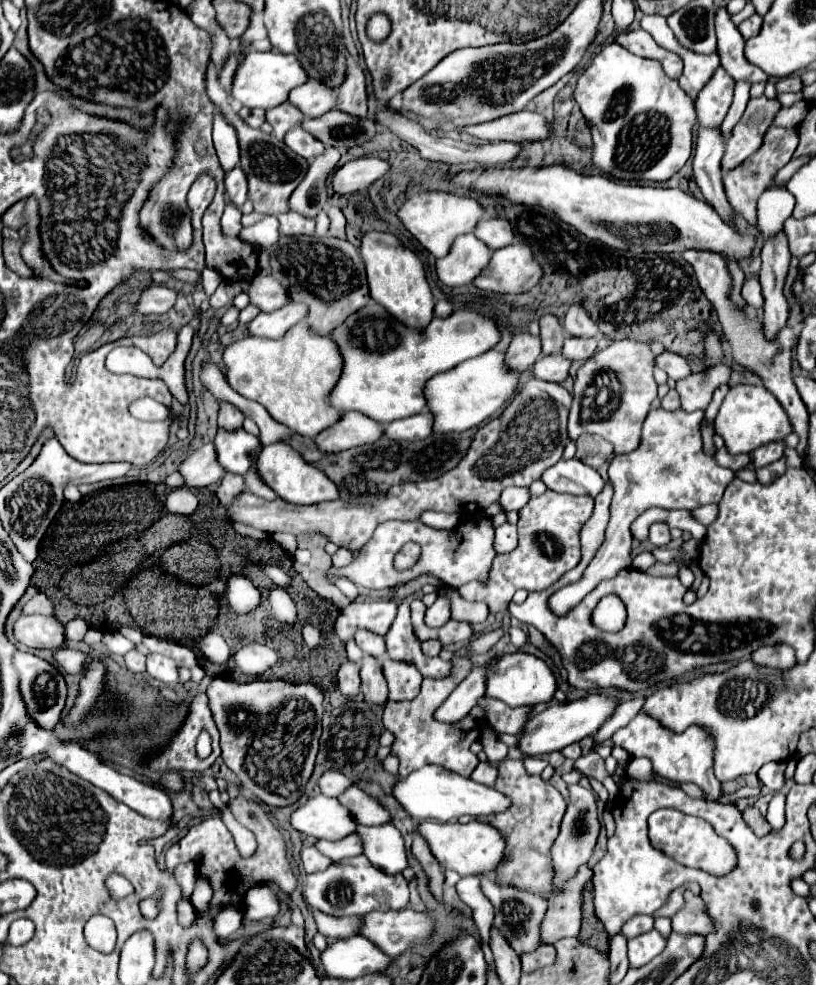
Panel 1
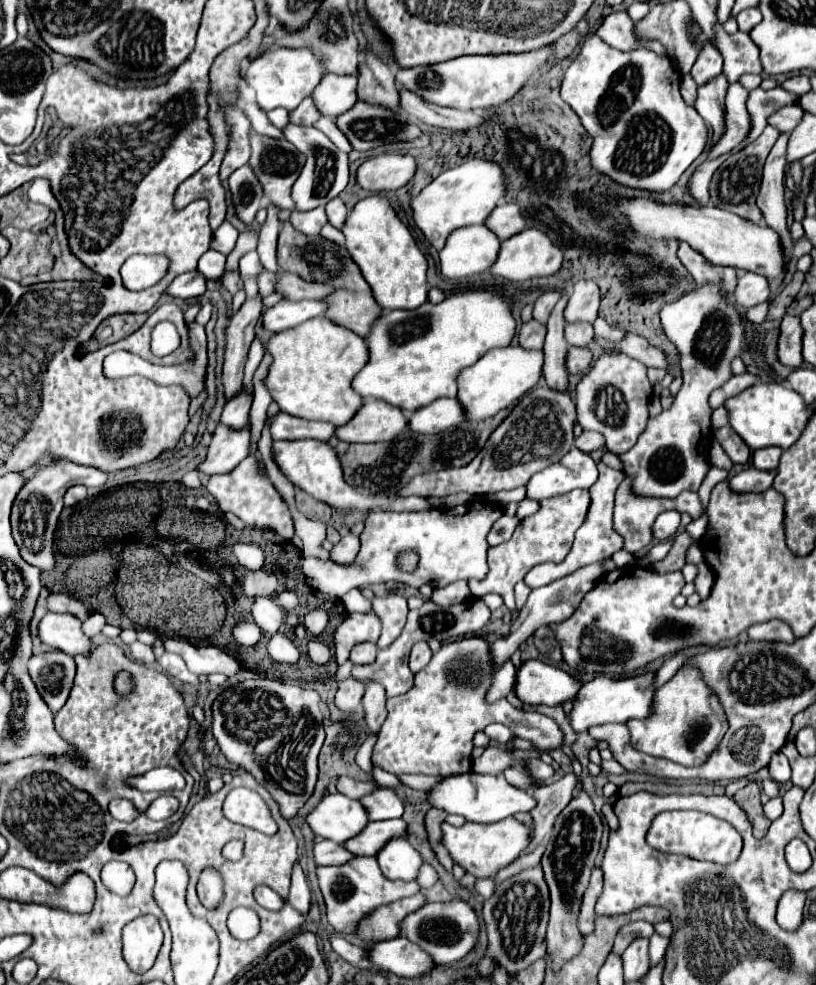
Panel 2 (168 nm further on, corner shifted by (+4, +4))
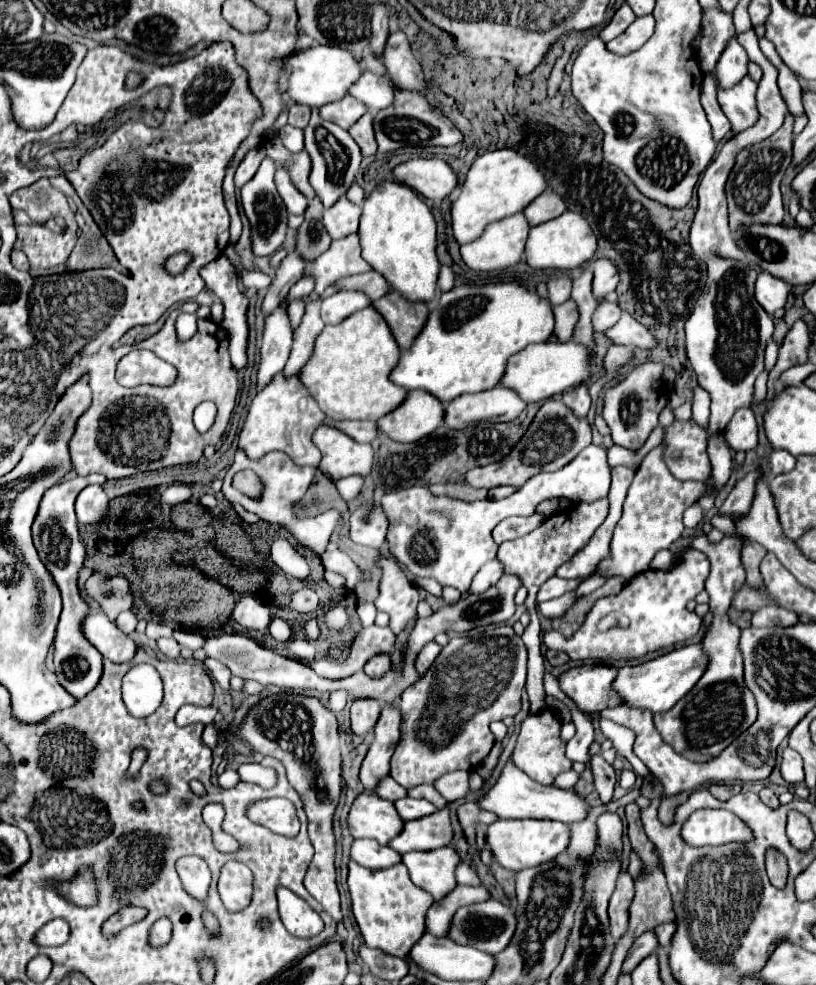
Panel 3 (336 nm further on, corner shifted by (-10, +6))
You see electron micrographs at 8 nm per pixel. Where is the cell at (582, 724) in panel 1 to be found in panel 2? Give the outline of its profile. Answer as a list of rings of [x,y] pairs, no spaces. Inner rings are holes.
[[[647,672],[641,676],[633,678],[609,678],[609,676],[595,676],[593,680],[585,682],[583,688],[579,690],[575,702],[573,702],[573,712],[569,716],[573,730],[585,732],[591,726],[597,724],[607,724],[607,722],[627,722],[633,718],[647,718],[649,712],[653,712],[653,702],[655,702],[655,674]]]

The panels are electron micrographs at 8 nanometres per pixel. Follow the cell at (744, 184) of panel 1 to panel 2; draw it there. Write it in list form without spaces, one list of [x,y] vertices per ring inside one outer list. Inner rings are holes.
[[[767,126],[763,130],[763,134],[749,146],[745,146],[743,150],[739,150],[737,154],[733,154],[731,158],[727,158],[721,168],[717,168],[717,172],[713,174],[709,192],[711,192],[711,206],[717,206],[721,210],[729,210],[733,214],[739,214],[741,218],[747,218],[755,224],[763,224],[761,218],[761,210],[757,210],[757,190],[761,184],[761,170],[765,164],[765,158],[769,156],[769,150],[773,148],[773,144],[779,138],[779,130],[775,130],[773,126]]]

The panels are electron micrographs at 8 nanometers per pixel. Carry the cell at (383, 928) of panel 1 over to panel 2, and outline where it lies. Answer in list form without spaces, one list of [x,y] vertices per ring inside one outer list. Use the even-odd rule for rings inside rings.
[[[465,900],[425,904],[421,910],[409,914],[401,924],[401,936],[419,944],[439,964],[451,964],[465,958],[479,940],[479,918],[471,904]]]

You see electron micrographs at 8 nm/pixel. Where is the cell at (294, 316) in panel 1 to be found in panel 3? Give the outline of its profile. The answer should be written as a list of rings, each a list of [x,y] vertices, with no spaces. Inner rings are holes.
[[[335,292],[333,296],[321,300],[321,318],[325,324],[339,324],[345,316],[363,310],[369,304],[371,300],[363,296],[363,292]]]

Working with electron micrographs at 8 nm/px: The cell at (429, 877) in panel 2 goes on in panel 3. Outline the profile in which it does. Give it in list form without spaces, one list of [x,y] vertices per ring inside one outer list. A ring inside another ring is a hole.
[[[457,864],[457,870],[455,870],[455,880],[457,884],[467,884],[467,886],[479,886],[479,878],[477,874],[473,872],[473,868],[469,864]]]

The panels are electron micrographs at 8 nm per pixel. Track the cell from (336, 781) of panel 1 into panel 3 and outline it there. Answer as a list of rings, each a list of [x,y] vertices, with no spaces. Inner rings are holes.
[[[385,776],[379,780],[379,784],[375,786],[375,794],[383,800],[389,800],[389,802],[395,802],[395,800],[407,796],[405,788],[399,786],[395,780],[391,780],[391,776]]]

